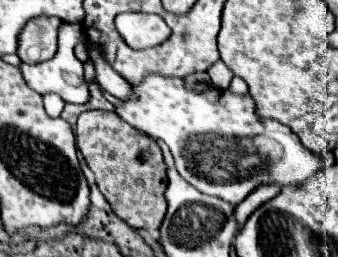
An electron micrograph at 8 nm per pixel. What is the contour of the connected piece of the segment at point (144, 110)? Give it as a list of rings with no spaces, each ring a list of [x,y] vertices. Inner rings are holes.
[[[158,74],[146,76],[142,84],[132,88],[136,100],[123,100],[122,105],[115,107],[115,112],[134,128],[148,132],[154,138],[162,138],[174,156],[178,174],[204,194],[222,198],[230,204],[238,204],[242,202],[244,196],[252,192],[252,188],[256,188],[262,182],[280,182],[282,186],[300,184],[302,180],[314,176],[318,168],[322,168],[320,158],[314,152],[310,152],[306,146],[302,146],[300,138],[288,126],[276,120],[258,120],[258,116],[254,114],[252,96],[248,94],[236,96],[220,88],[210,88],[202,94],[196,94],[184,88],[182,78],[162,78]],[[226,148],[228,156],[222,154],[222,150]],[[268,166],[276,168],[276,178],[268,174]]]

